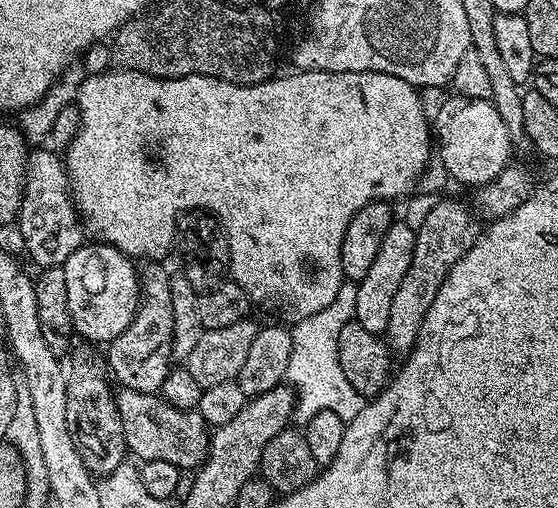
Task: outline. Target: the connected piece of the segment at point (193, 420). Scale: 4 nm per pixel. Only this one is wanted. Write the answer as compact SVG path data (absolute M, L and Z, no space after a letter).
M123 388L115 391L116 407L122 416L124 445L129 455L137 454L141 463L166 460L174 464L177 471L195 471L208 457L210 427L199 409L174 408L159 393L143 394L137 390Z

